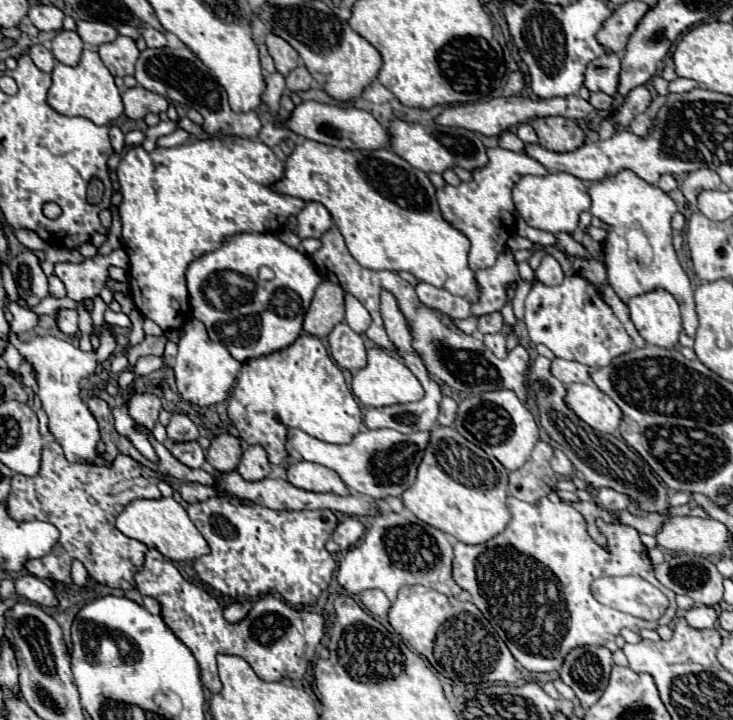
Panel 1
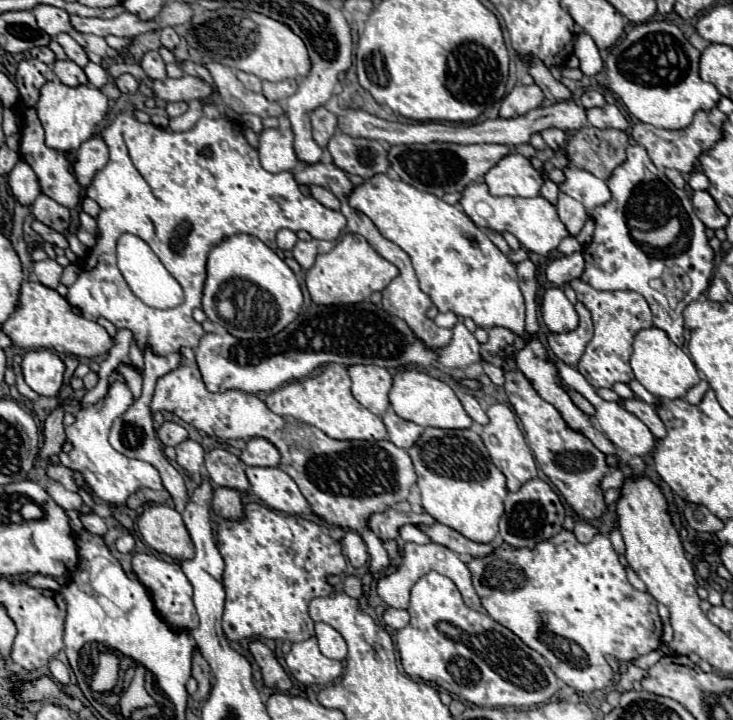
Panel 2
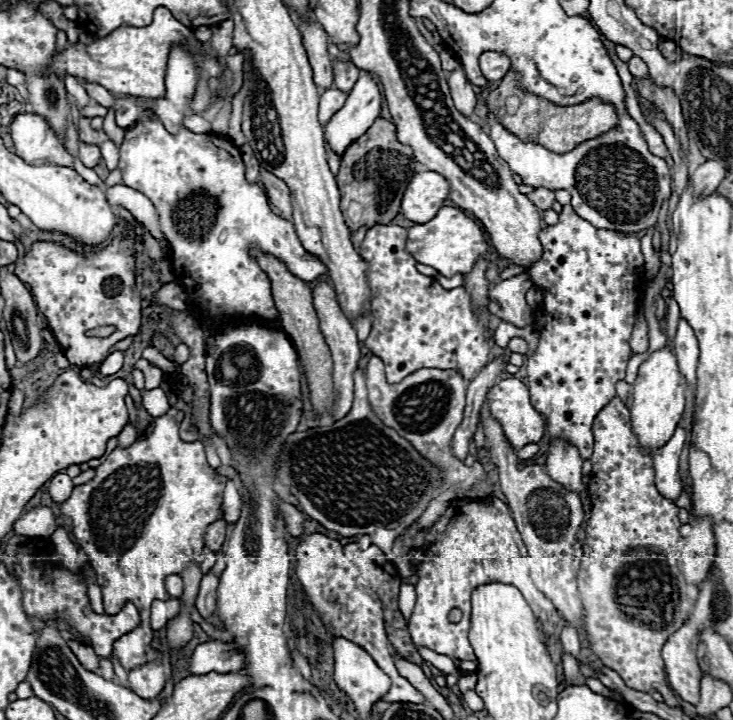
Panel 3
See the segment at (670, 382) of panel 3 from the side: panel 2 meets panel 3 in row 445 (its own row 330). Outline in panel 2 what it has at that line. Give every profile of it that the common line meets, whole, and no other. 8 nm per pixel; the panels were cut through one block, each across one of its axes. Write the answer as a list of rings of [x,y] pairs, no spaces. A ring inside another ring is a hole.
[[[656,326],[644,328],[634,336],[634,352],[632,352],[630,364],[632,364],[636,380],[648,392],[652,392],[656,398],[662,398],[662,400],[682,398],[690,386],[700,382],[698,370],[696,370],[694,362],[690,360],[690,356],[680,346],[676,346],[664,330],[656,328]]]

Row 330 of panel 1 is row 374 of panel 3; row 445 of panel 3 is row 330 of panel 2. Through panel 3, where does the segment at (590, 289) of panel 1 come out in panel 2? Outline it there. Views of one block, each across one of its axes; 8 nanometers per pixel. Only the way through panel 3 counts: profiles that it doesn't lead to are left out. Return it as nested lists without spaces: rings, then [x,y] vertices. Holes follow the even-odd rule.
[[[576,302],[574,304],[578,316],[580,316],[580,324],[576,330],[572,332],[562,332],[562,334],[548,334],[548,346],[552,350],[552,354],[556,358],[560,358],[562,362],[576,366],[586,344],[592,338],[592,318],[590,318],[590,310],[582,304]]]

